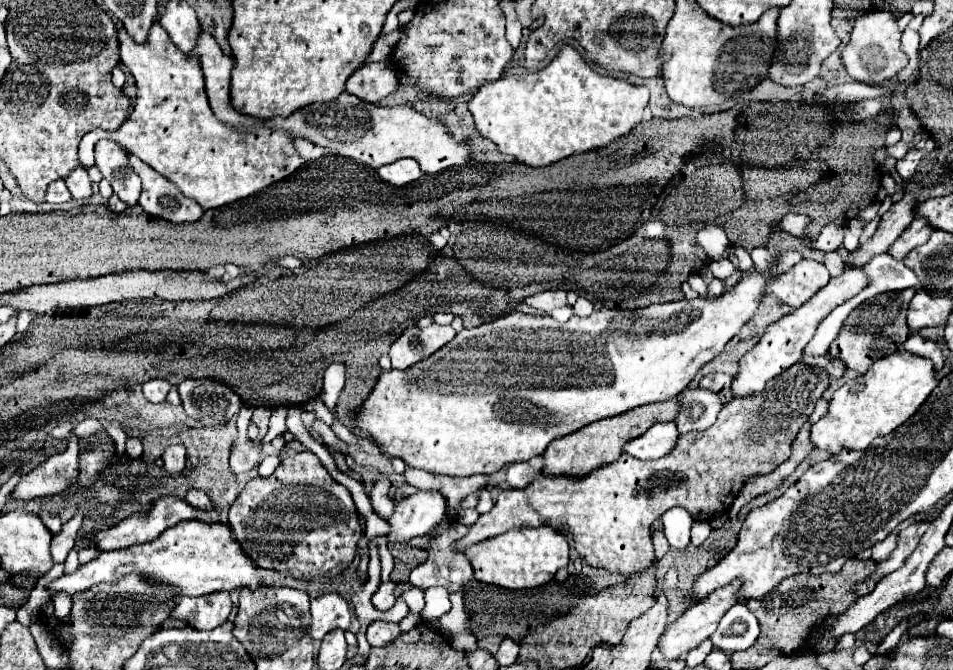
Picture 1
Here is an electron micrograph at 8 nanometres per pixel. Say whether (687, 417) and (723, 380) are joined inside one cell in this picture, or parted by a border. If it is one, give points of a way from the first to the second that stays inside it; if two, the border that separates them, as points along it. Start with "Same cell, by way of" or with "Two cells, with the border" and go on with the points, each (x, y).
Two cells, with the border (699, 387), (699, 389), (711, 389), (712, 392), (715, 392), (715, 395), (718, 395)

